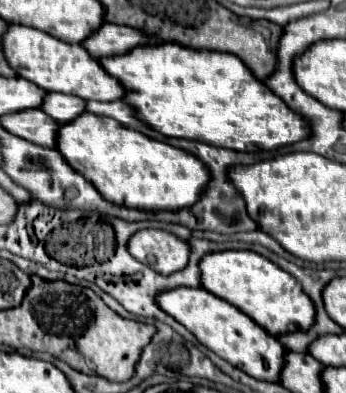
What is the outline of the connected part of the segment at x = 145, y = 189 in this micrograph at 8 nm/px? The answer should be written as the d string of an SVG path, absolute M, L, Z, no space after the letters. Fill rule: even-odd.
M83 113L75 121L61 125L59 129L59 139L57 139L57 149L61 155L67 159L75 171L91 179L91 183L97 187L97 191L111 203L125 205L125 207L135 207L135 209L149 209L149 211L177 211L183 207L191 207L199 201L199 195L207 189L209 183L209 169L205 163L201 163L195 155L171 147L167 143L155 141L135 129L129 129L121 125L115 119L93 115L93 113Z

